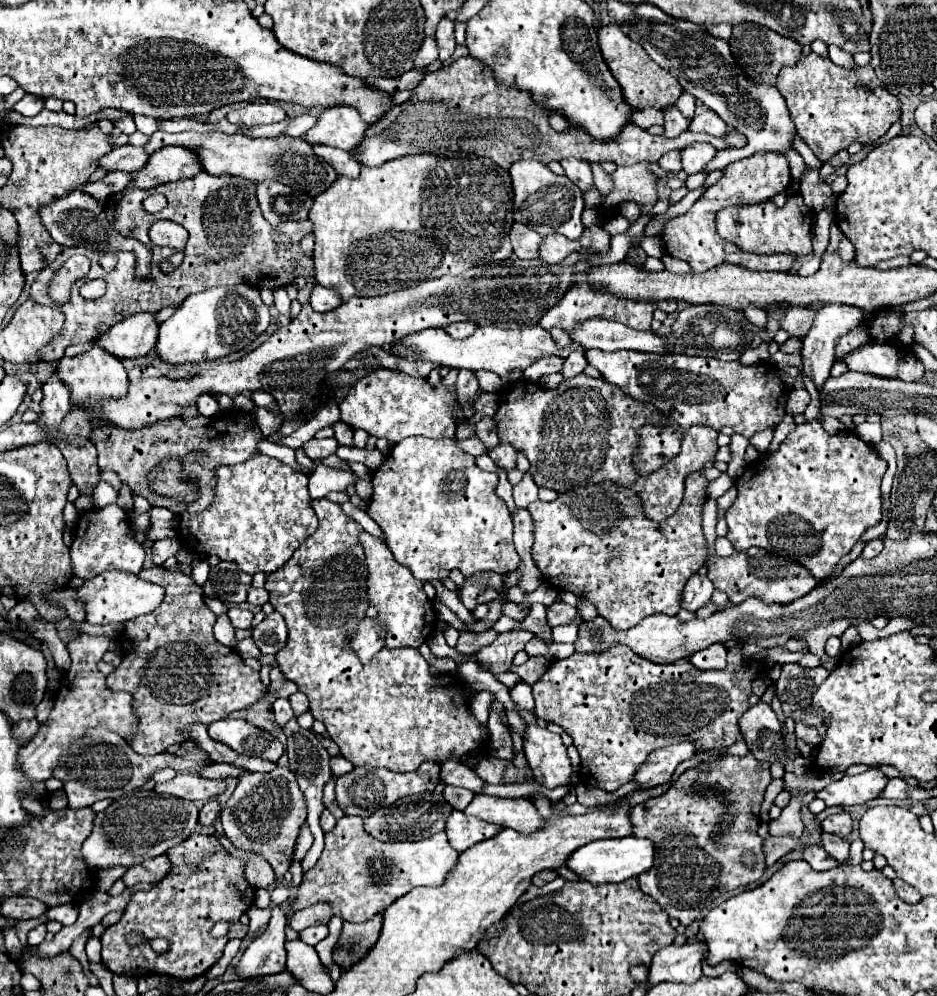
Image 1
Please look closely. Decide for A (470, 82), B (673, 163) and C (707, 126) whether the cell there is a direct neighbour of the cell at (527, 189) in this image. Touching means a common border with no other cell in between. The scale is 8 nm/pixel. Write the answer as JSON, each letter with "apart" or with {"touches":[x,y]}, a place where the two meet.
{"A":{"touches":[528,158]},"B":"apart","C":"apart"}

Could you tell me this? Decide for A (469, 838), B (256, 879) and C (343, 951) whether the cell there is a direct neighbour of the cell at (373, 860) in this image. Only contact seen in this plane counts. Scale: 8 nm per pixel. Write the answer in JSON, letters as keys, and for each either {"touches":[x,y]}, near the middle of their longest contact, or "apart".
{"A":{"touches":[449,842]},"B":"apart","C":{"touches":[362,921]}}

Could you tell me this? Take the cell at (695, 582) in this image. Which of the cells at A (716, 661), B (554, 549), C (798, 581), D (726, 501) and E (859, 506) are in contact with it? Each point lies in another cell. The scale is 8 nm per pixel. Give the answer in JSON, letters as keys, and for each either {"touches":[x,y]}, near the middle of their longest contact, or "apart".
{"A":"apart","B":{"touches":[683,588]},"C":{"touches":[711,581]},"D":"apart","E":"apart"}

